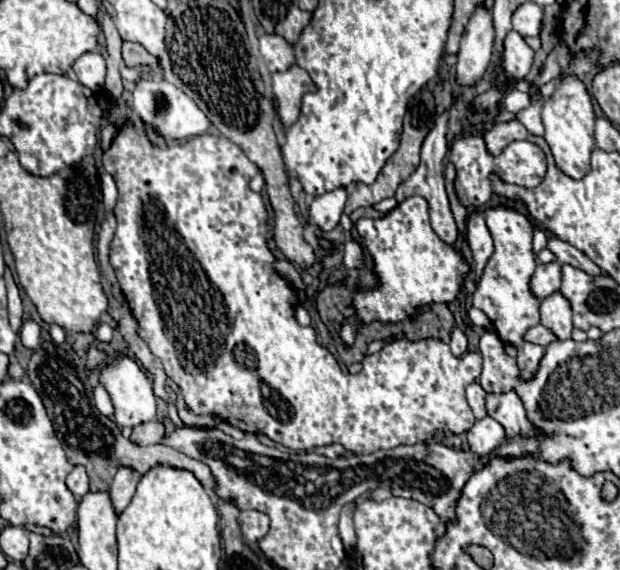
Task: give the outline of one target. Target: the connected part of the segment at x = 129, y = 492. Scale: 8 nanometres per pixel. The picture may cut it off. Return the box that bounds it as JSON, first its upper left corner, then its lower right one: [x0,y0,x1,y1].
[109,468,139,514]

